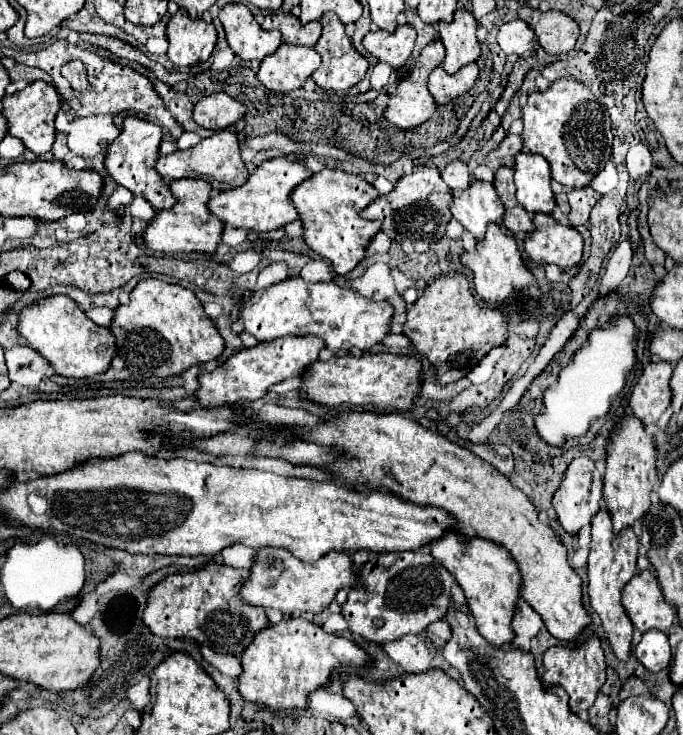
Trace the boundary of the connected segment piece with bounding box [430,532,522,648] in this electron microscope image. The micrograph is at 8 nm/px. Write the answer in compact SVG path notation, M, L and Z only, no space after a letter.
M448 532L440 540L432 542L430 548L432 556L444 568L448 568L448 572L456 578L458 586L464 590L468 608L476 618L478 632L496 648L510 644L514 640L512 618L518 608L516 604L520 598L520 582L522 582L520 570L510 552L484 538L468 538L464 542L464 538L458 536L456 532Z

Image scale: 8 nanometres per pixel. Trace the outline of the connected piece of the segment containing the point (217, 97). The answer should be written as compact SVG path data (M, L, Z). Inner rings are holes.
M224 92L204 96L194 106L194 122L208 130L224 130L244 116L246 108Z

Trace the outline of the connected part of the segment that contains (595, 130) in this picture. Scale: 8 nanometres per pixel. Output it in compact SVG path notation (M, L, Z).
M560 78L544 92L530 92L522 108L524 146L548 160L552 180L566 188L584 188L604 168L612 152L608 110L580 82Z

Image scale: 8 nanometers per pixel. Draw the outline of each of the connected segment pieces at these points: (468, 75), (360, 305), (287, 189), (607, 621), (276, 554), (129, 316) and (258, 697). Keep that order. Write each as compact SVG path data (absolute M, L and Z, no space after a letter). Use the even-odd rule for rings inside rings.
M472 62L468 66L464 66L462 70L458 70L456 76L446 74L440 66L432 70L430 78L428 78L428 92L432 94L432 98L438 104L448 104L450 100L454 100L456 96L462 96L464 92L468 92L478 76L478 64Z
M300 276L286 278L280 284L256 290L254 296L240 302L240 320L244 320L244 332L254 334L260 340L274 340L282 336L306 336L314 334L326 342L326 348L334 354L338 350L358 348L362 352L380 344L390 334L390 320L394 308L390 302L374 302L350 288L336 282L306 282Z
M278 156L278 158L262 162L256 168L256 172L250 174L246 184L212 196L212 200L208 202L208 208L224 224L234 228L248 228L256 232L278 230L278 228L284 228L288 222L298 220L298 212L294 204L290 202L290 194L300 182L308 180L310 176L312 176L312 170L306 168L302 162L290 160L286 156Z
M600 510L598 514L594 514L592 542L590 542L590 556L588 556L588 594L590 594L592 608L602 618L602 626L606 630L610 646L620 660L628 660L630 636L634 632L634 626L620 604L620 592L636 572L636 552L638 552L638 538L632 528L624 530L624 534L614 534L612 518L608 510Z
M264 548L258 550L256 564L252 566L252 578L248 578L242 586L240 596L252 606L270 606L284 614L320 614L334 602L338 590L350 590L356 586L358 572L352 566L352 556L346 552L328 552L318 562L308 564L284 548Z
M140 280L130 292L130 304L116 308L110 330L116 336L118 356L126 362L126 370L138 376L182 374L196 364L216 360L224 350L224 338L204 314L196 294L160 280Z
M288 618L280 624L268 626L258 632L252 644L242 654L242 676L238 678L238 690L244 700L270 706L274 710L308 708L308 696L330 684L332 672L344 672L352 668L370 666L372 658L348 638L326 634L318 624L304 618Z

